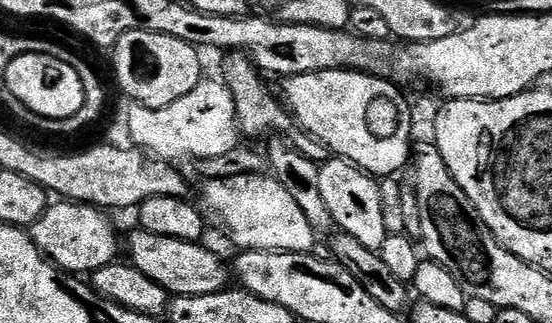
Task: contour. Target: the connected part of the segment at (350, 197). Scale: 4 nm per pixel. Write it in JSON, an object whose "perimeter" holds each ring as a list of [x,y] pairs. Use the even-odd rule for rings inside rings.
{"perimeter":[[[331,159],[320,165],[320,178],[318,179],[318,196],[328,208],[328,214],[333,222],[341,225],[343,232],[364,247],[379,251],[382,243],[390,236],[384,222],[384,205],[380,197],[380,186],[363,169],[350,161]]]}

